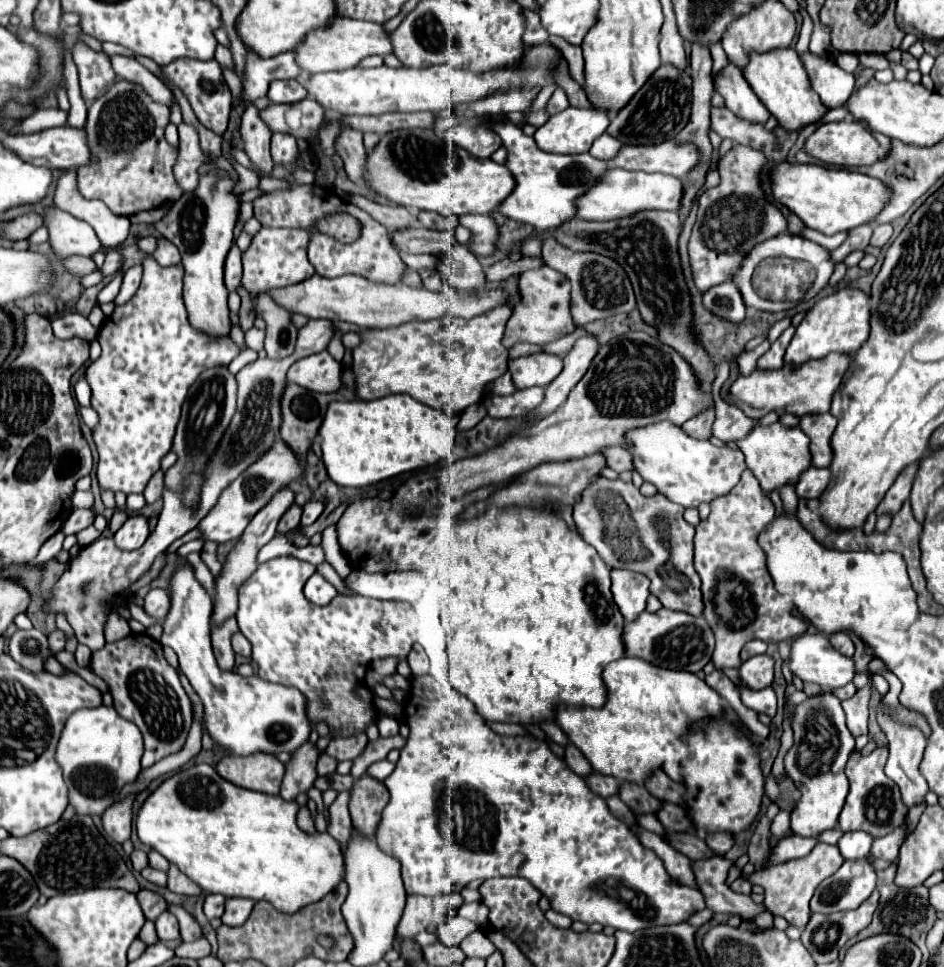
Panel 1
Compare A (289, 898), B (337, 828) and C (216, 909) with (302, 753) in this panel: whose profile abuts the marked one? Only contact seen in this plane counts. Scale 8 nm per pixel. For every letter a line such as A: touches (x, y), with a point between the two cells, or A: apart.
A: touches (284, 798)
B: apart
C: apart

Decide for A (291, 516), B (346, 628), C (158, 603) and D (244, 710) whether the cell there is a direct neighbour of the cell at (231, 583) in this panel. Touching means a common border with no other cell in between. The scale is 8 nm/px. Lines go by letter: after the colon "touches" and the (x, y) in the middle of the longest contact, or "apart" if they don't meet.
A: touches (283, 514)
B: touches (241, 586)
C: apart
D: touches (212, 609)

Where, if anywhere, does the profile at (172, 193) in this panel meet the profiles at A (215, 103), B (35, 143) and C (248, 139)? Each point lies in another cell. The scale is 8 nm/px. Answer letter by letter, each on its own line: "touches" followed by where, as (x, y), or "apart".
A: apart
B: touches (88, 149)
C: apart

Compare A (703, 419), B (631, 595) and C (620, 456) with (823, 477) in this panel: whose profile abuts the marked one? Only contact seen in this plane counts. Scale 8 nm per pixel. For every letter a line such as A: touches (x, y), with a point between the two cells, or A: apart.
A: apart
B: apart
C: apart

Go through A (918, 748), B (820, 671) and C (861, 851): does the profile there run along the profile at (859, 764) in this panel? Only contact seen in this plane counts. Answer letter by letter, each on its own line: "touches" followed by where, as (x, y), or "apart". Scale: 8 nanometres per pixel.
A: touches (893, 780)
B: apart
C: touches (862, 831)

